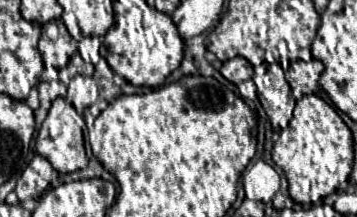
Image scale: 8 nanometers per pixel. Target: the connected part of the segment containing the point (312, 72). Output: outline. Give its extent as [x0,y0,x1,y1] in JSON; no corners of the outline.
[286,59,324,100]

